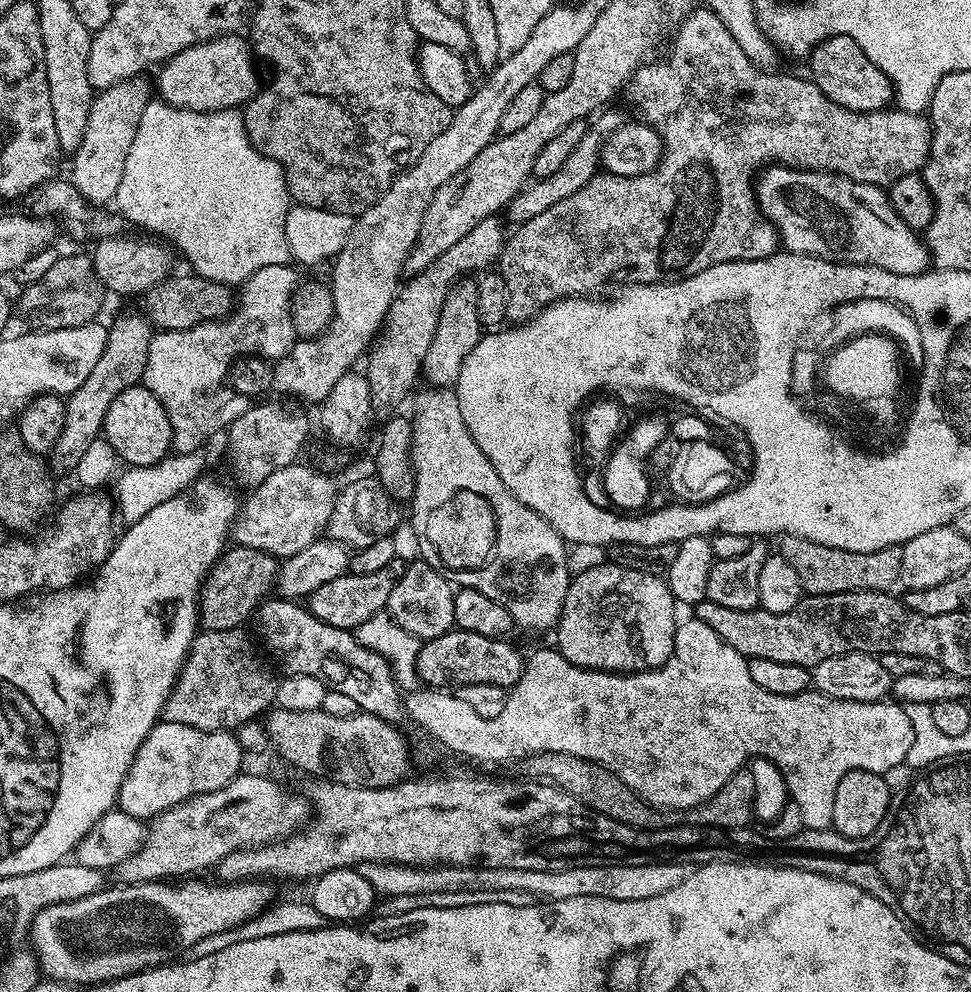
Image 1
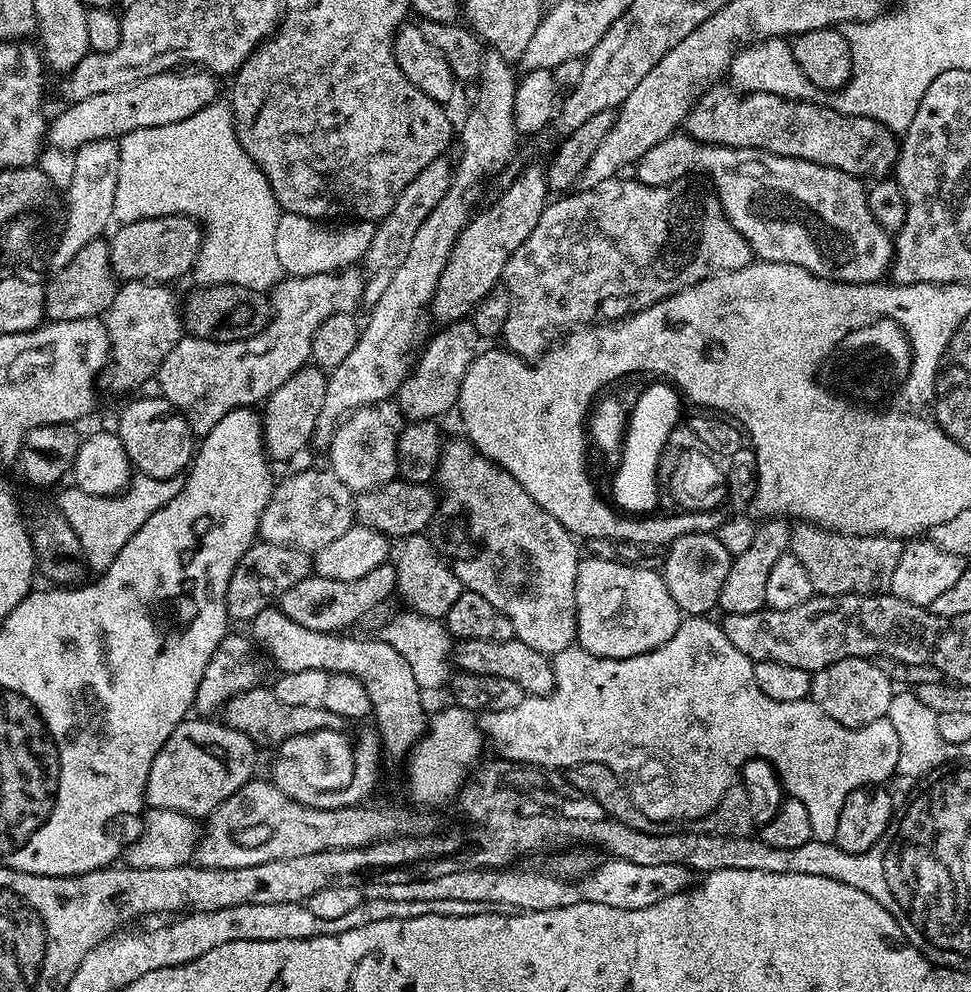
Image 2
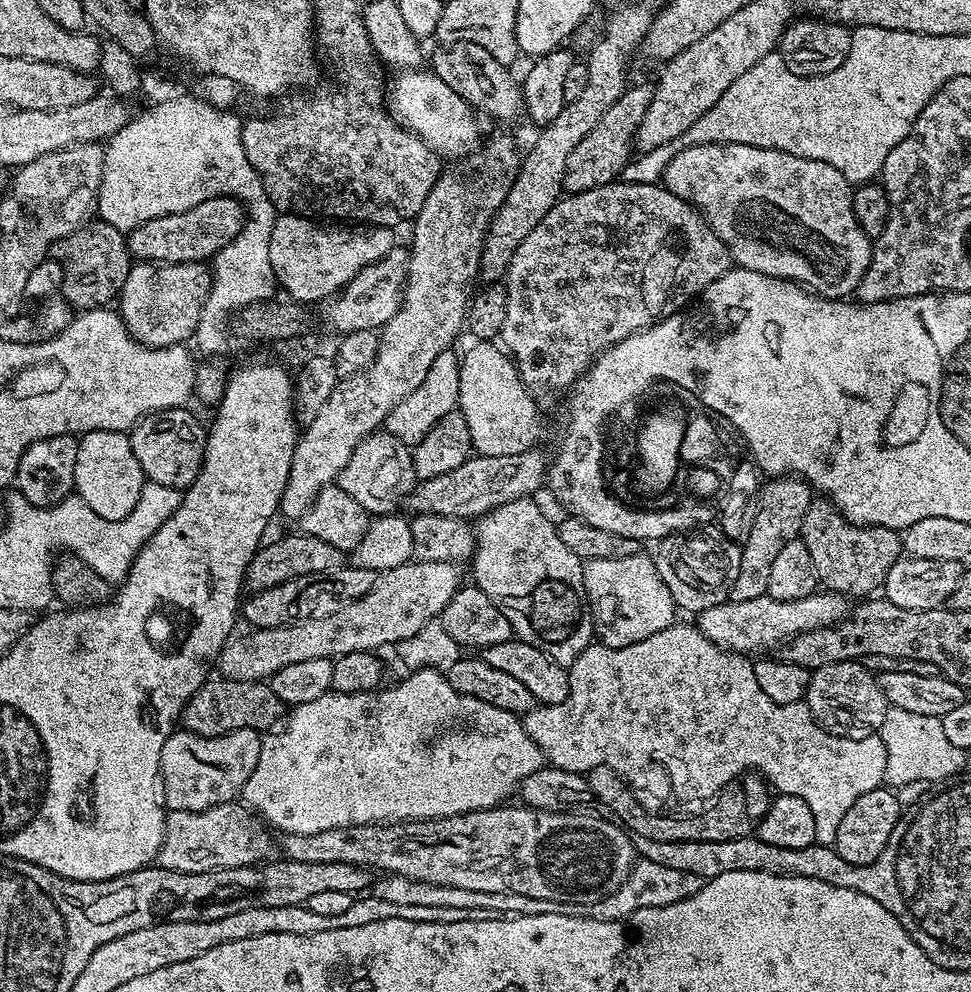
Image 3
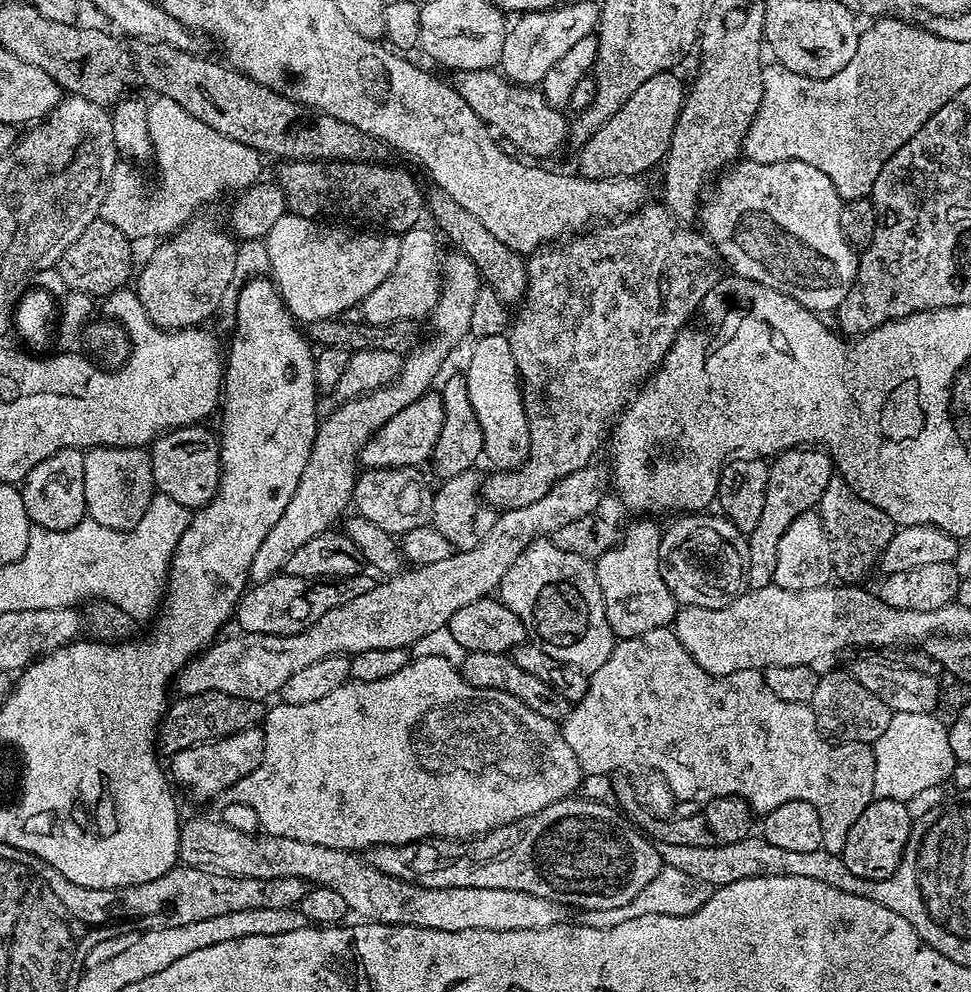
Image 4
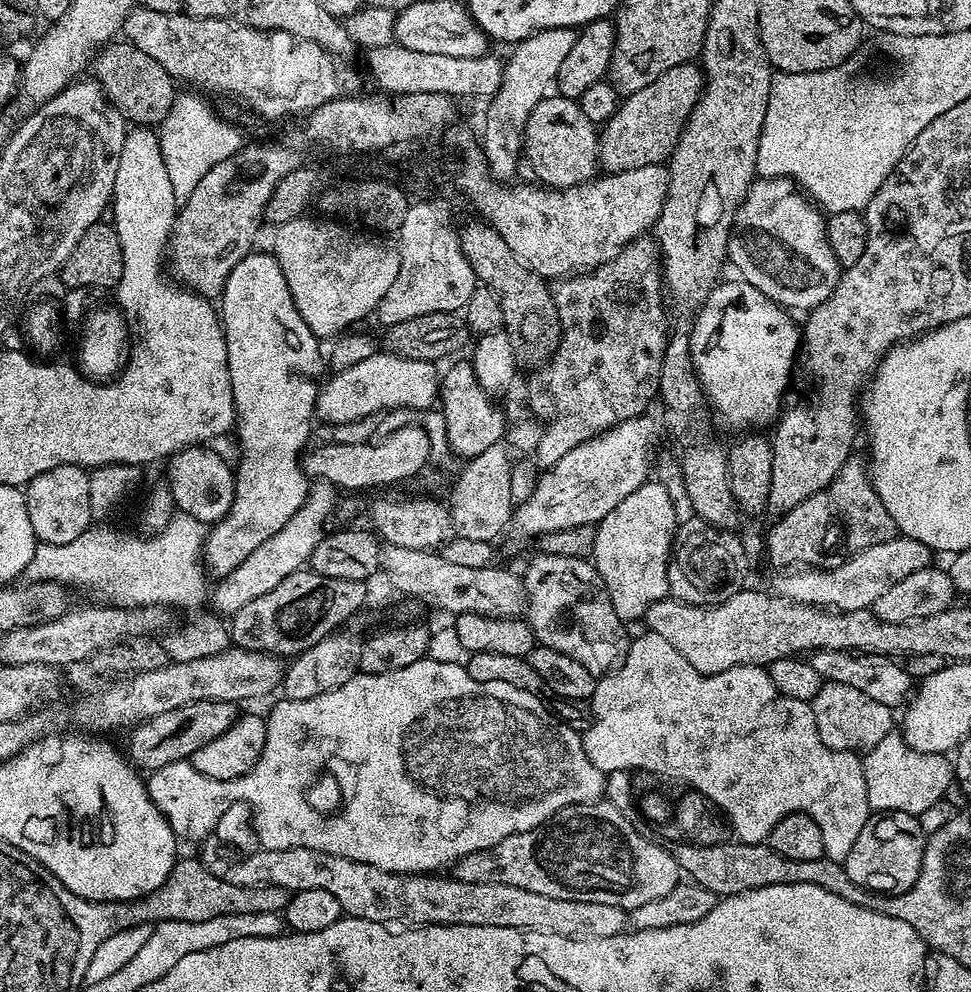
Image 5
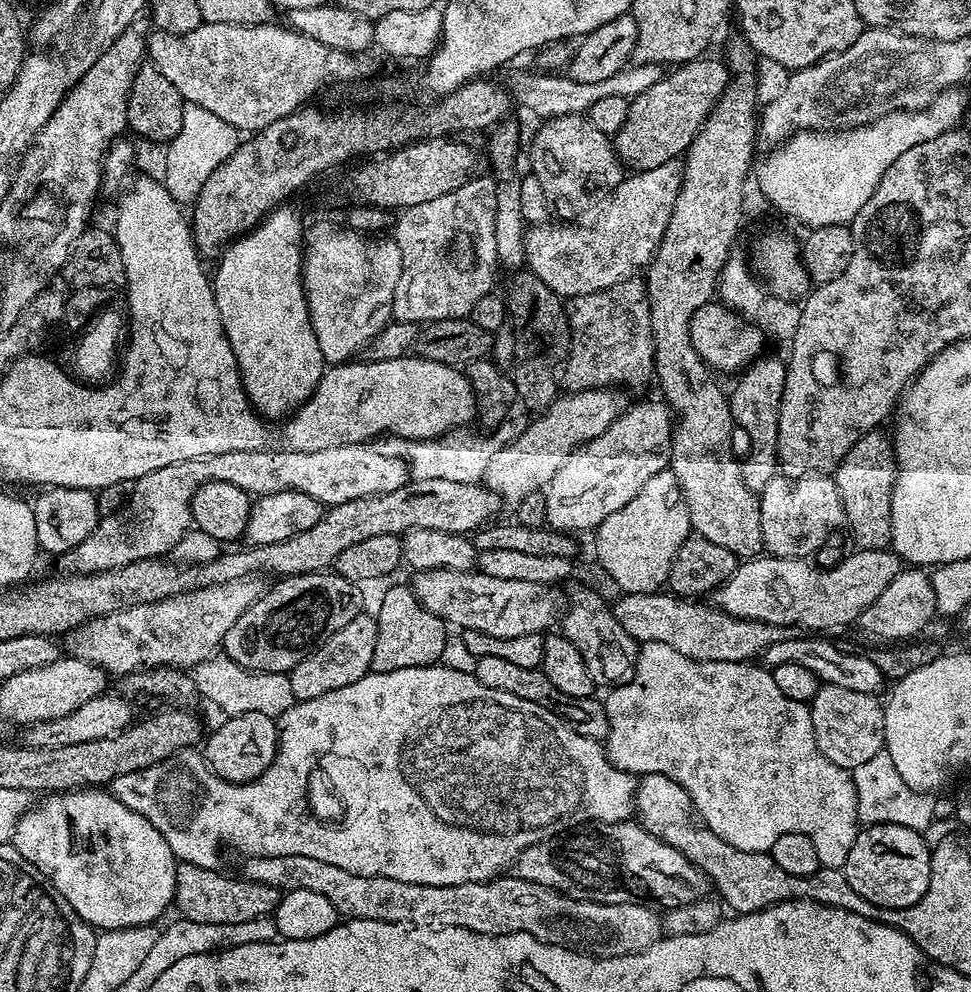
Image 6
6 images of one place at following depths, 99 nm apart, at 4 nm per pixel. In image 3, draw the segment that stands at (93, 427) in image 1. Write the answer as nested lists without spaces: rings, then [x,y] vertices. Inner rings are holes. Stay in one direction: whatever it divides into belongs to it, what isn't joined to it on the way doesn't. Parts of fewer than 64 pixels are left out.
[[[198,260],[181,264],[136,262],[126,274],[126,282],[122,282],[118,311],[126,330],[139,344],[147,348],[184,344],[196,335],[211,289],[212,274],[207,263]]]

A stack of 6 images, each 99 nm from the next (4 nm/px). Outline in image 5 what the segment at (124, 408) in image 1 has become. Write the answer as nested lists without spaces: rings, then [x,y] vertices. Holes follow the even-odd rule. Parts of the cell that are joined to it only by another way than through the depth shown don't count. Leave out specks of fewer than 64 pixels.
[[[212,446],[184,448],[174,453],[167,461],[168,481],[166,487],[172,494],[173,505],[190,518],[198,518],[206,526],[217,524],[230,510],[234,502],[236,473],[233,465],[227,464]]]

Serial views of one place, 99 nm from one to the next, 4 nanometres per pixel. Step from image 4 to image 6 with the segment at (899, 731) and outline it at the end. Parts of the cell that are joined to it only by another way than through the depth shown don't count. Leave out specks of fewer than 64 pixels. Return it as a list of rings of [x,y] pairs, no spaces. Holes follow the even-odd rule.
[[[887,750],[874,754],[870,762],[862,762],[862,766],[851,769],[851,774],[858,798],[856,818],[861,825],[893,824],[922,834],[926,826],[937,819],[938,812],[933,797],[927,792],[917,792],[906,783],[902,774],[898,774]]]

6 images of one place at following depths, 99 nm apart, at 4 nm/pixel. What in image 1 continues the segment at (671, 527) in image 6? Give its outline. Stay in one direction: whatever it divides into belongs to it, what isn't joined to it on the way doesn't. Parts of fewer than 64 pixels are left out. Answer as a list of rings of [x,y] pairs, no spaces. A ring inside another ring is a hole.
[[[615,562],[607,563],[596,564],[571,577],[560,622],[554,629],[555,645],[579,668],[599,672],[649,672],[651,668],[662,667],[672,657],[678,623],[678,604],[672,598],[672,591],[661,577],[630,570]]]

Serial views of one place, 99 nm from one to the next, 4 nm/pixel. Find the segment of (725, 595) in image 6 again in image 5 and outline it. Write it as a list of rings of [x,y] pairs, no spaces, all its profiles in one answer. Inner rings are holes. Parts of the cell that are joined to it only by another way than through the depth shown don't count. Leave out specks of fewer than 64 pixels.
[[[897,535],[890,542],[882,542],[878,546],[870,546],[861,552],[852,552],[849,560],[841,562],[837,568],[828,568],[825,572],[819,572],[819,567],[808,566],[803,570],[788,570],[776,580],[775,595],[785,596],[788,600],[797,600],[800,604],[809,604],[815,608],[826,608],[833,612],[853,612],[854,610],[862,610],[863,608],[871,609],[874,602],[878,602],[878,598],[882,598],[882,594],[886,594],[886,590],[890,590],[890,586],[895,586],[898,582],[902,582],[902,578],[908,577],[923,568],[931,568],[934,564],[934,553],[922,542],[918,542],[909,536]]]

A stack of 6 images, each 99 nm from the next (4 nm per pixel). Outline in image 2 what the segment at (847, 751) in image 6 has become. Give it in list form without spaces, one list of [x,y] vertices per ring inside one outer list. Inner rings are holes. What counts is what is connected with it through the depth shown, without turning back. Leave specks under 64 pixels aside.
[[[859,656],[858,658],[842,658],[842,662],[834,662],[822,670],[812,673],[812,695],[810,697],[827,716],[834,718],[847,728],[861,728],[875,720],[883,720],[888,716],[890,702],[894,695],[894,682],[871,659]]]

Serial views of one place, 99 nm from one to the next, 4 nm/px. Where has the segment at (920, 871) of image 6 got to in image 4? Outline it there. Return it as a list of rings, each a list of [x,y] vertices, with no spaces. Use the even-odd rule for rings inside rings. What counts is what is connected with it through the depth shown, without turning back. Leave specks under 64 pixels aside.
[[[873,798],[866,806],[866,810],[858,814],[858,820],[854,822],[854,826],[850,826],[850,834],[846,834],[846,846],[842,853],[846,870],[850,870],[850,874],[858,874],[858,878],[863,880],[888,880],[898,866],[900,855],[904,853],[904,847],[912,833],[913,823],[905,801]]]

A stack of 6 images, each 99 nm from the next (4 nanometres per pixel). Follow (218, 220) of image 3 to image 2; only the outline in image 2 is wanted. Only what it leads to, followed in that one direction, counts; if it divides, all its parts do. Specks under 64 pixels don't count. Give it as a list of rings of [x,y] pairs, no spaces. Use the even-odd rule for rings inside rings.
[[[159,216],[138,222],[120,224],[108,240],[110,266],[117,281],[149,280],[171,285],[191,273],[196,266],[200,244],[204,241],[201,225],[191,216]]]

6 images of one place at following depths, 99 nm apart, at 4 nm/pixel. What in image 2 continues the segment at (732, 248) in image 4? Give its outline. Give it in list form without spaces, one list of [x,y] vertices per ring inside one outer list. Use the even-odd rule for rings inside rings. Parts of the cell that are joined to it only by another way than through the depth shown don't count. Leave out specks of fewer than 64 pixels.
[[[687,134],[668,136],[658,146],[650,146],[650,150],[646,150],[646,154],[642,154],[634,165],[635,179],[646,186],[673,184],[675,180],[691,177],[696,174],[692,172],[696,171],[709,176],[707,179],[720,200],[730,226],[746,238],[761,261],[802,266],[802,270],[810,270],[810,274],[843,284],[874,284],[883,281],[891,269],[893,237],[882,230],[878,222],[874,222],[865,185],[860,185],[863,183],[857,177],[830,166],[818,166],[814,162],[770,154],[757,148],[702,144]]]

